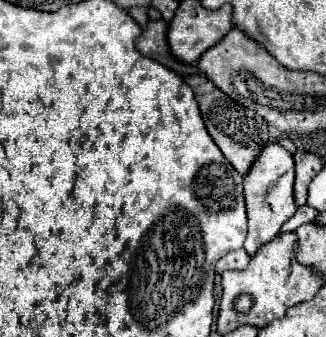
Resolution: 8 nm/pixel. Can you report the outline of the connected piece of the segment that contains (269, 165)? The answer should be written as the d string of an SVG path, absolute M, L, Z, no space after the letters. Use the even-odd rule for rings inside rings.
M268 143L252 163L252 169L244 175L244 197L248 211L248 235L244 241L244 249L248 255L256 255L256 251L272 241L280 227L296 213L294 205L294 159L278 143Z

